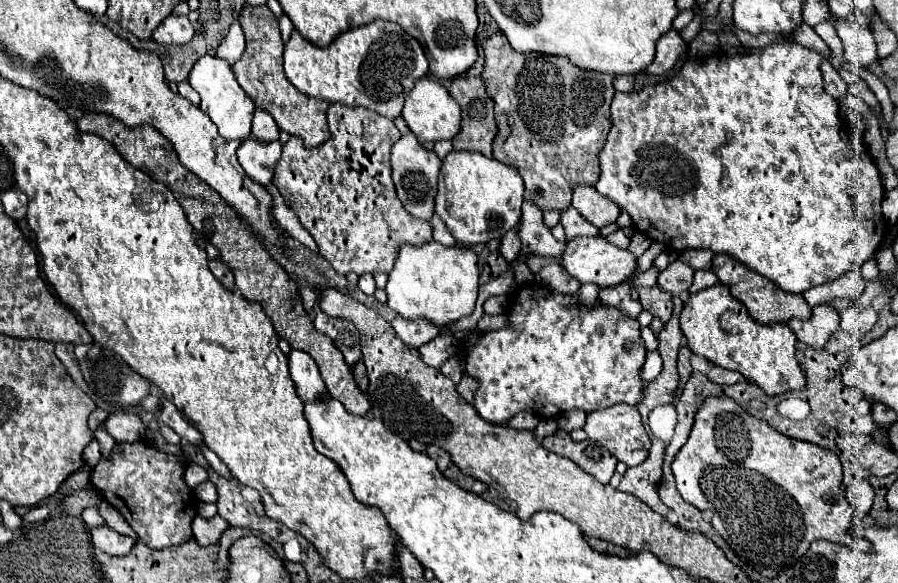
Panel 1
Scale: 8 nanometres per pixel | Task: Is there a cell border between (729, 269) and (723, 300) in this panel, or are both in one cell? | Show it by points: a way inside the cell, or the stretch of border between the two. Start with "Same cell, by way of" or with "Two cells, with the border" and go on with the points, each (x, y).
Two cells, with the border (720, 282), (727, 284), (731, 295), (734, 295), (743, 303), (747, 308), (747, 313), (757, 323), (761, 323), (761, 325), (773, 323)

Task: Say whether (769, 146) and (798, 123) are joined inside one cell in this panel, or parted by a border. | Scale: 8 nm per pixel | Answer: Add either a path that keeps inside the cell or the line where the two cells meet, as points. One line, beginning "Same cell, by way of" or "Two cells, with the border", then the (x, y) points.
Same cell, by way of (762, 142), (762, 134), (787, 137)

